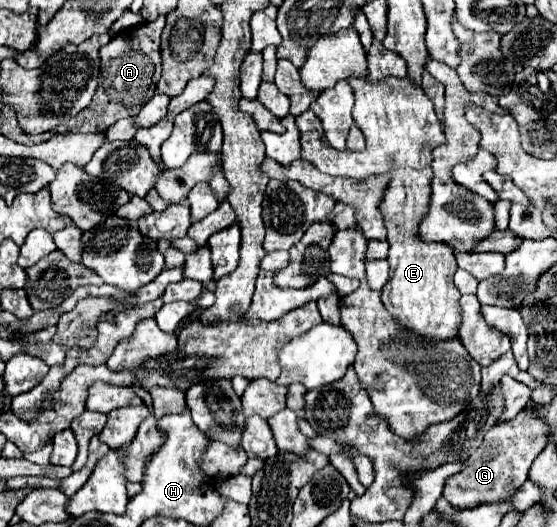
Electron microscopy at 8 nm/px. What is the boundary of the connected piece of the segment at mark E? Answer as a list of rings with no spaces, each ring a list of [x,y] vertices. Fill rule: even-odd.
[[[349,78],[347,82],[355,92],[357,106],[365,106],[365,150],[337,151],[323,144],[324,130],[321,120],[315,116],[313,110],[307,110],[297,116],[303,158],[317,166],[321,172],[339,178],[365,180],[367,176],[391,172],[387,192],[381,200],[381,214],[385,218],[387,240],[391,244],[387,256],[391,272],[389,282],[383,286],[383,304],[405,328],[437,342],[449,340],[457,336],[461,316],[461,294],[453,284],[453,274],[457,270],[455,254],[447,244],[423,242],[417,232],[423,216],[427,216],[427,204],[431,198],[431,152],[435,150],[435,146],[445,142],[445,134],[435,116],[433,102],[425,96],[421,88],[415,88],[407,78],[387,78],[377,84],[369,84],[365,78]]]

